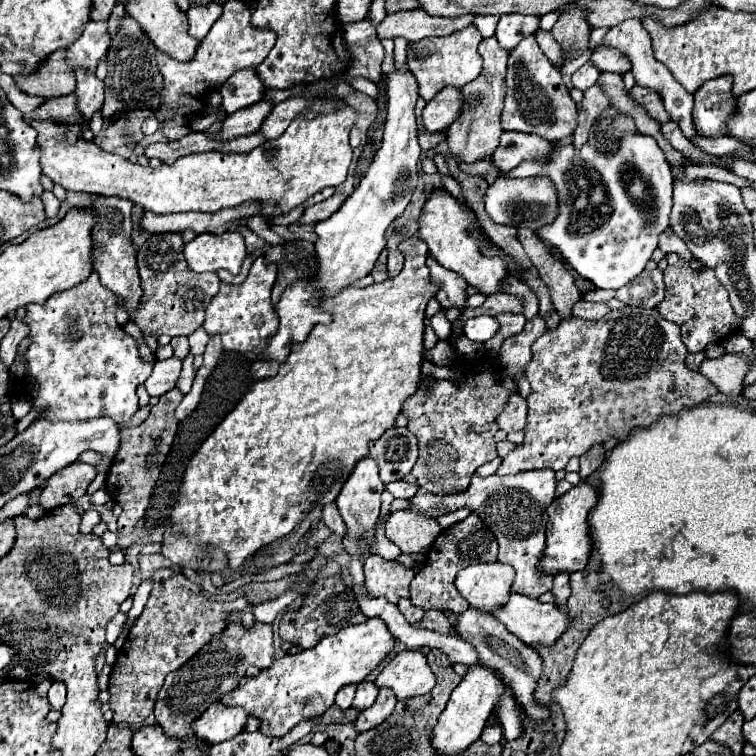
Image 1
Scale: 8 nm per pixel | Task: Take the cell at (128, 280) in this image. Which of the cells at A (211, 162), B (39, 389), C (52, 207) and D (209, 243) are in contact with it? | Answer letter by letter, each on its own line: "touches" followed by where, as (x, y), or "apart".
A: touches (120, 197)
B: touches (103, 284)
C: apart
D: apart

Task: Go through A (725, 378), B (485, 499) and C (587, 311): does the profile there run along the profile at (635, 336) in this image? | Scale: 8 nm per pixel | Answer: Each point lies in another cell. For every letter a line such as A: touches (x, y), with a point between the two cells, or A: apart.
A: touches (709, 380)
B: touches (526, 470)
C: touches (590, 319)

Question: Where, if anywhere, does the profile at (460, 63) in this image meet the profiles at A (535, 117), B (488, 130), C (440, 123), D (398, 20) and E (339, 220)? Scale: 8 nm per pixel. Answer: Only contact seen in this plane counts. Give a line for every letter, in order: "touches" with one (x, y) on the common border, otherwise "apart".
A: apart
B: touches (481, 65)
C: touches (443, 88)
D: touches (441, 36)
E: touches (415, 78)

